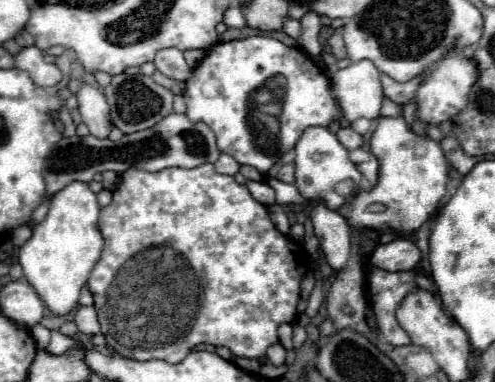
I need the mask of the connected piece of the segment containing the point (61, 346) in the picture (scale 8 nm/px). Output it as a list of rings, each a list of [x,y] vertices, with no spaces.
[[[53,331],[53,333],[51,333],[51,343],[49,343],[47,351],[49,351],[51,355],[63,355],[63,353],[69,351],[71,345],[73,345],[73,339],[71,339],[71,337],[65,337],[63,333]]]

